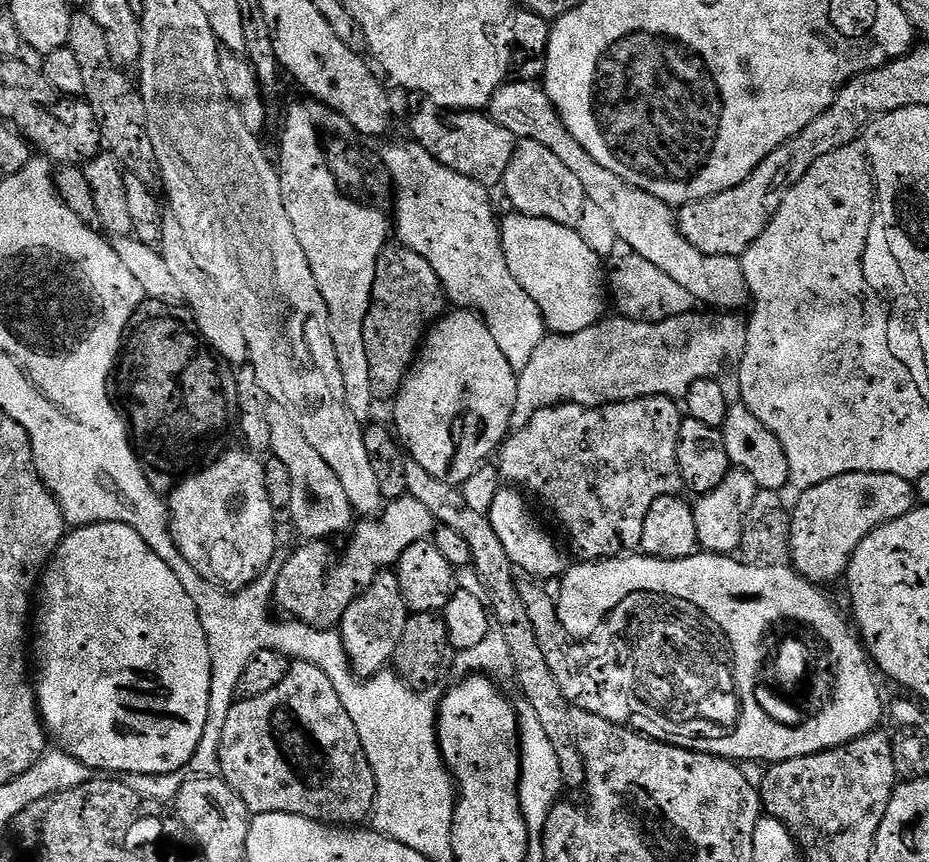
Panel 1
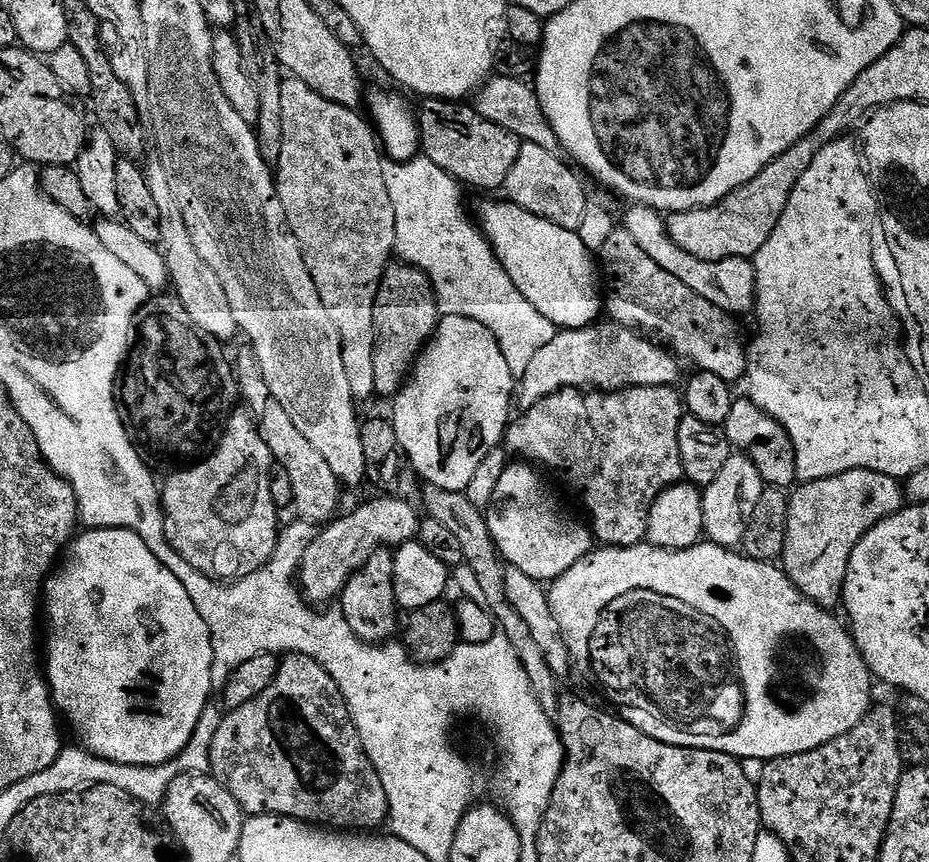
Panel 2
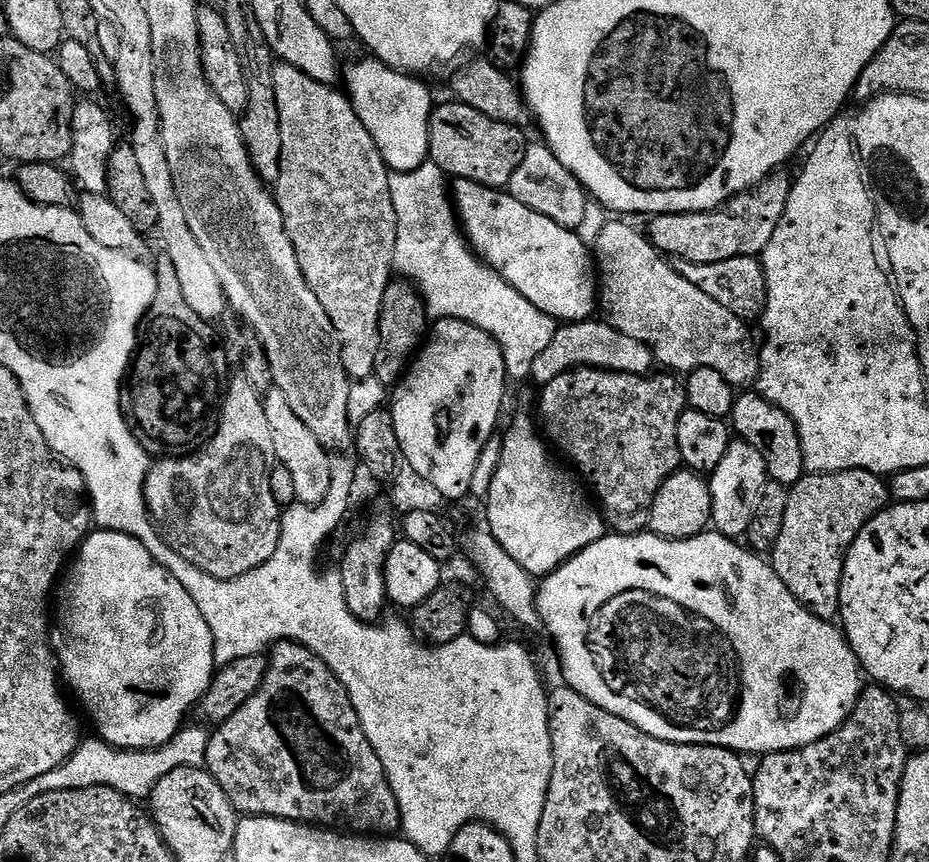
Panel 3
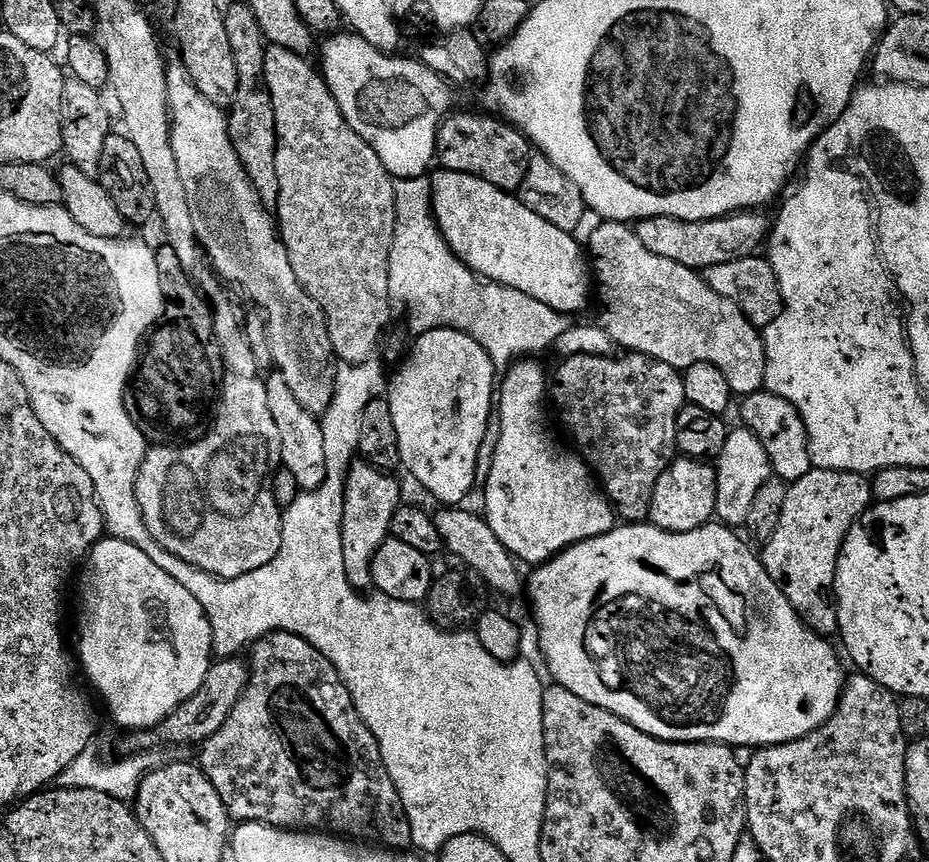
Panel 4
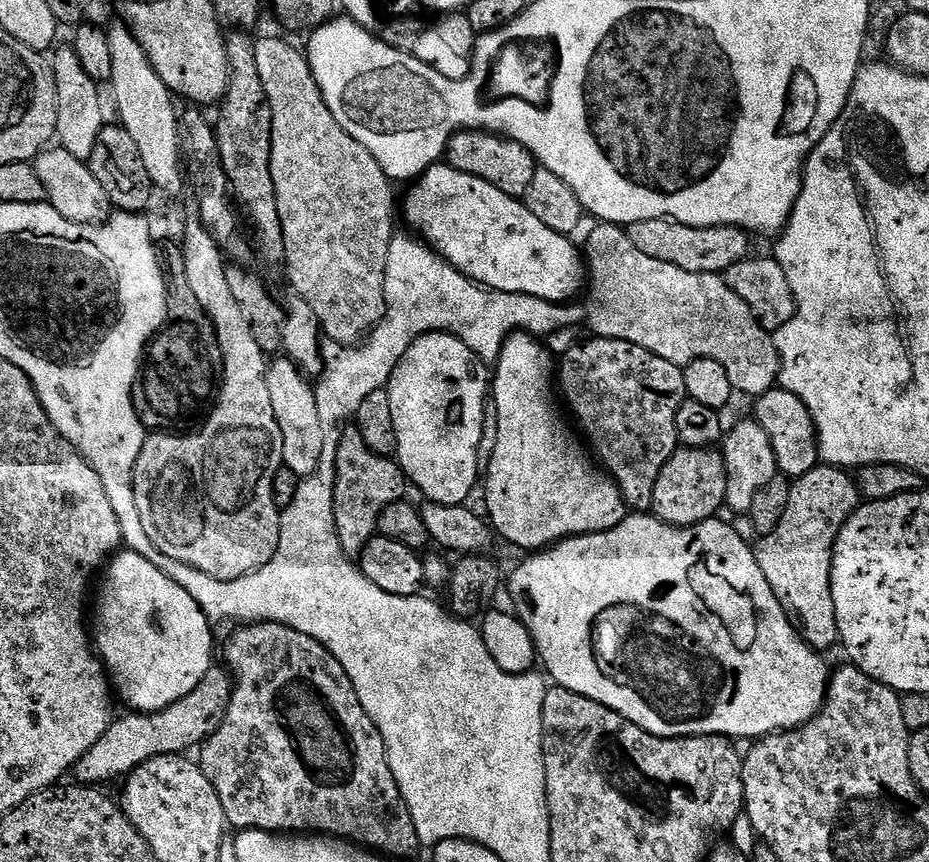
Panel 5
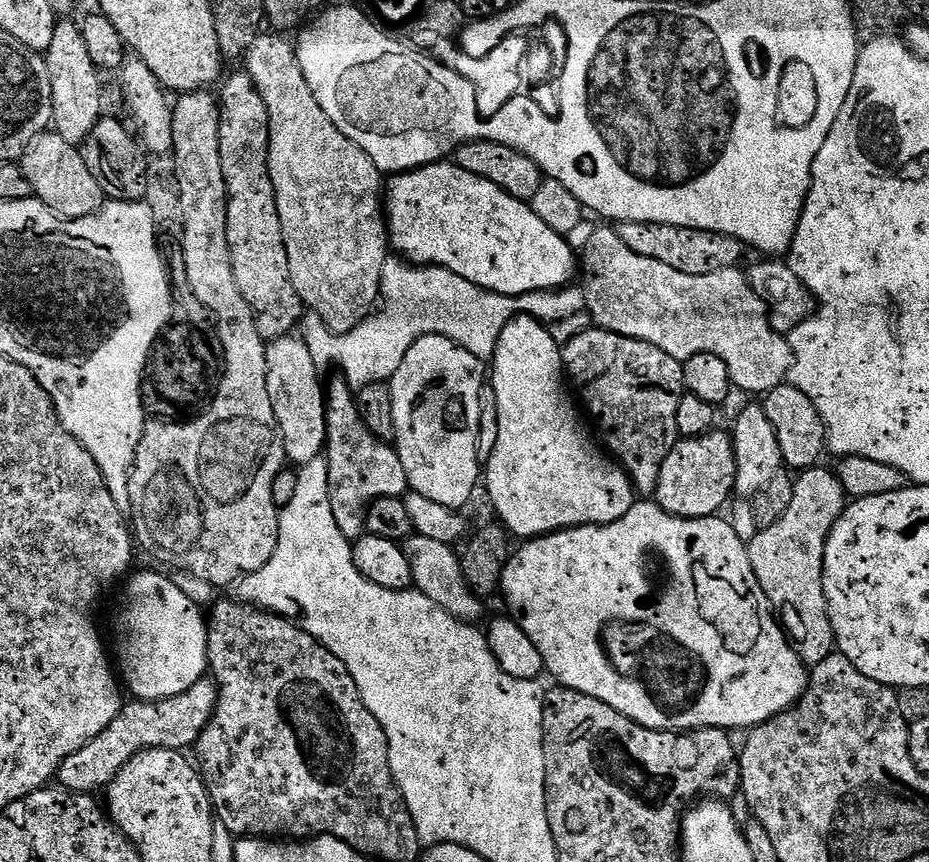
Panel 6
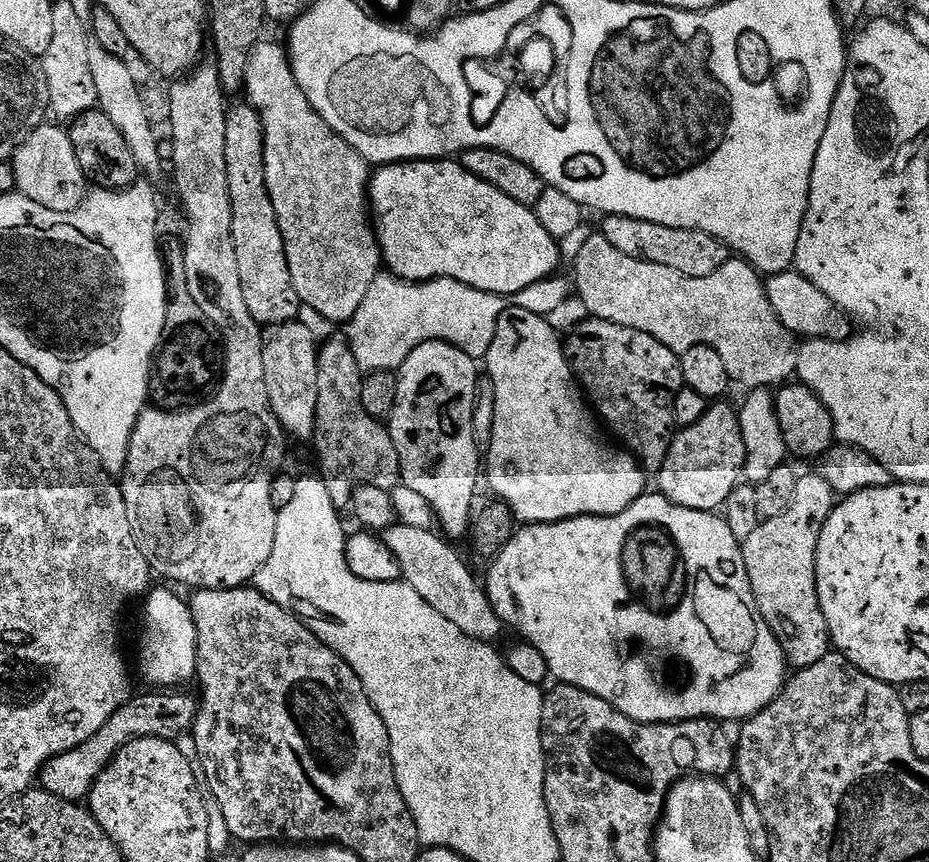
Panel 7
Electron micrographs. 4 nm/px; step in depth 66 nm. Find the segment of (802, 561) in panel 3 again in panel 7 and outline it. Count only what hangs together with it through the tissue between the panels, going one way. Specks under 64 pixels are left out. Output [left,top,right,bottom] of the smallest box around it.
[742,474,837,670]

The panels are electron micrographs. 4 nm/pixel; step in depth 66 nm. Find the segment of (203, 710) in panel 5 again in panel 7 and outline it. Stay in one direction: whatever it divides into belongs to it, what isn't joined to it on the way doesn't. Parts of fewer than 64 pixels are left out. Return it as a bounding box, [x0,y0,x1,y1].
[38,690,198,801]

